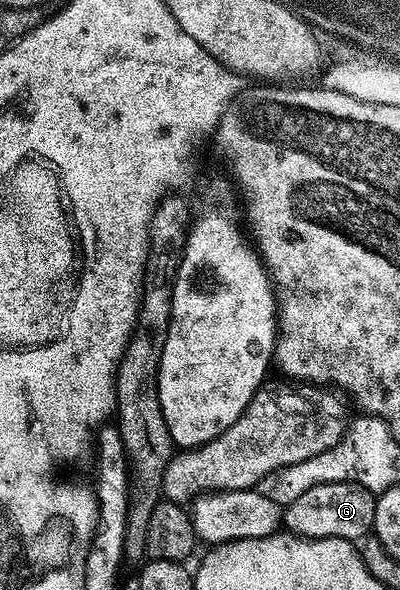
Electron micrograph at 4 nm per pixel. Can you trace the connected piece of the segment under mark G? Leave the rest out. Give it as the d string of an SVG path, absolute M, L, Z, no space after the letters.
M357 483L315 485L315 489L307 489L307 493L303 493L303 497L295 497L295 501L288 504L283 513L283 527L286 532L308 539L347 539L355 541L359 537L372 532L376 504L377 495Z

